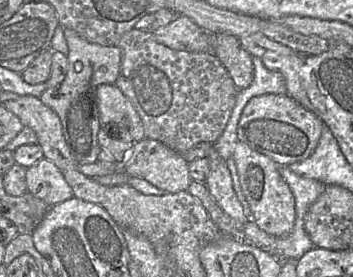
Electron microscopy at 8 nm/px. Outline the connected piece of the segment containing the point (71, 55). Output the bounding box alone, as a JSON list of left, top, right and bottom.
[39,28,122,164]

